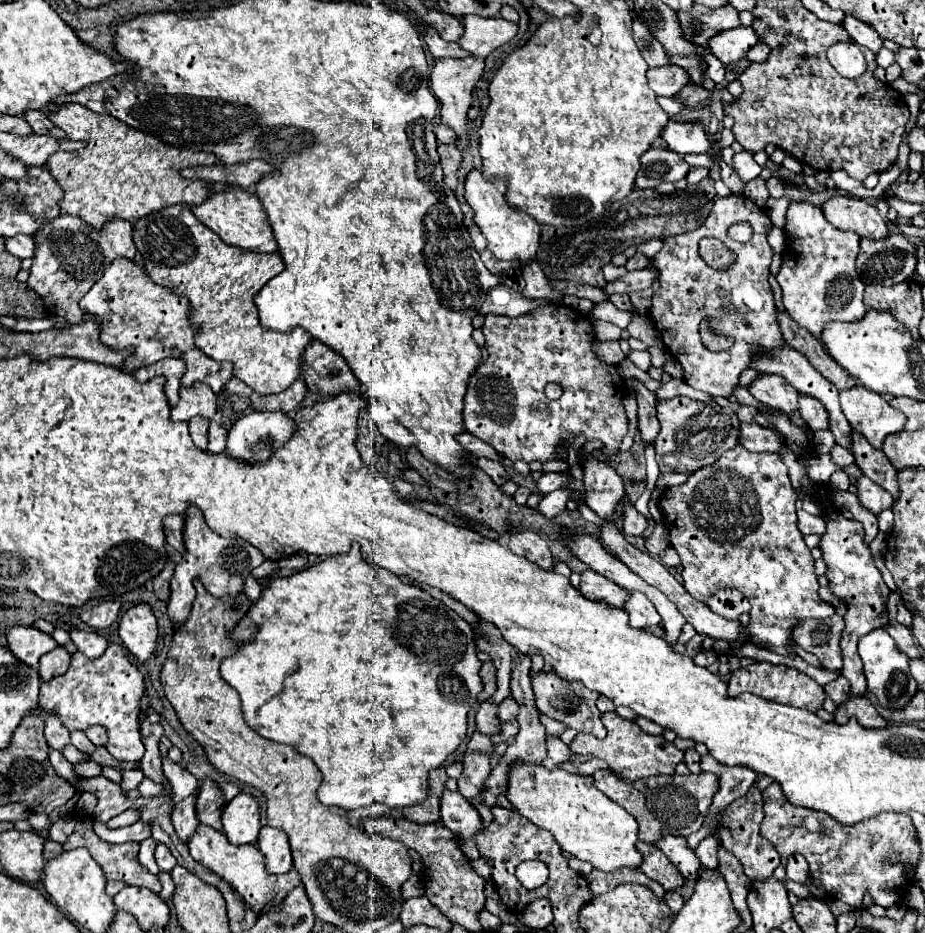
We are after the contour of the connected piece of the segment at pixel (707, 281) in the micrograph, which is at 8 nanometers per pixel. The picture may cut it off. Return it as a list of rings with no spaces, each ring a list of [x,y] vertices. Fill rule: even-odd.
[[[743,195],[715,197],[707,221],[697,231],[665,237],[661,251],[653,257],[653,265],[661,273],[661,287],[653,295],[649,317],[661,333],[671,357],[683,365],[685,381],[693,389],[709,395],[731,397],[733,389],[739,385],[739,373],[749,367],[755,351],[773,351],[783,345],[783,335],[779,335],[775,319],[773,293],[767,283],[773,257],[773,249],[769,247],[765,235],[769,229],[771,219],[751,199]],[[739,221],[747,221],[753,227],[753,237],[747,243],[737,243],[727,235],[727,229]],[[701,237],[719,237],[733,253],[733,263],[727,269],[709,267],[697,253]],[[703,319],[709,321],[709,329],[715,335],[733,337],[733,349],[723,353],[707,351],[699,337],[699,323]]]

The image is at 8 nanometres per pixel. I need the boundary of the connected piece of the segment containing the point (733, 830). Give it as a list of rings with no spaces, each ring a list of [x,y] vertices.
[[[755,783],[751,787],[751,791],[747,791],[747,795],[743,795],[743,799],[737,799],[735,803],[731,803],[731,807],[727,807],[727,811],[725,811],[723,819],[721,819],[721,827],[717,829],[723,847],[727,851],[731,851],[741,861],[741,865],[745,869],[745,875],[751,881],[765,879],[779,865],[779,853],[775,851],[771,841],[763,839],[761,833],[759,833],[761,821],[763,821],[763,799],[761,799],[761,791],[759,791],[759,787]]]

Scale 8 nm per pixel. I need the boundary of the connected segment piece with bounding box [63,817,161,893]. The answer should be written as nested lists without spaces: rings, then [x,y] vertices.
[[[81,817],[79,825],[75,825],[75,831],[73,831],[73,839],[71,843],[63,843],[63,849],[77,849],[77,847],[87,847],[91,857],[99,863],[99,867],[103,869],[105,873],[105,879],[107,881],[125,881],[129,885],[137,885],[137,887],[147,887],[151,889],[153,893],[159,893],[161,891],[161,881],[157,875],[149,873],[137,859],[137,853],[139,853],[139,843],[123,843],[123,845],[113,845],[113,843],[107,843],[103,839],[99,839],[95,835],[95,831],[91,829],[91,819],[89,817]]]

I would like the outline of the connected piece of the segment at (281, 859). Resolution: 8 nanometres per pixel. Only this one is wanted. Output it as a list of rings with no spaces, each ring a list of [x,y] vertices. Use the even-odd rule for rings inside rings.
[[[263,827],[259,833],[259,851],[265,857],[265,867],[273,875],[283,875],[291,869],[291,849],[287,835],[279,829]]]

